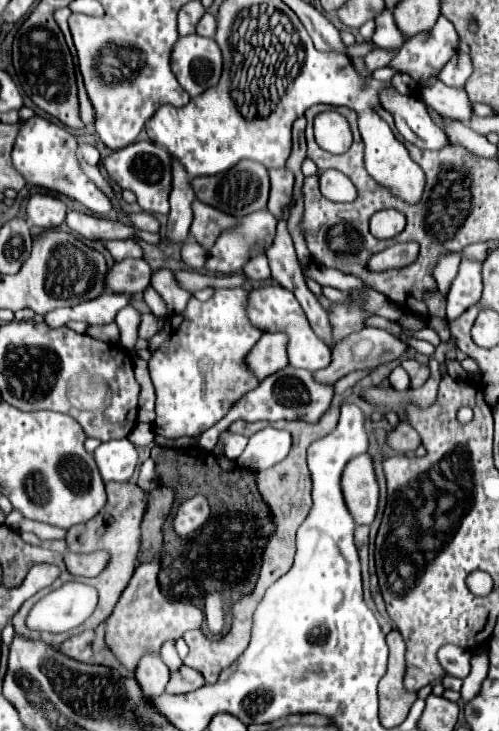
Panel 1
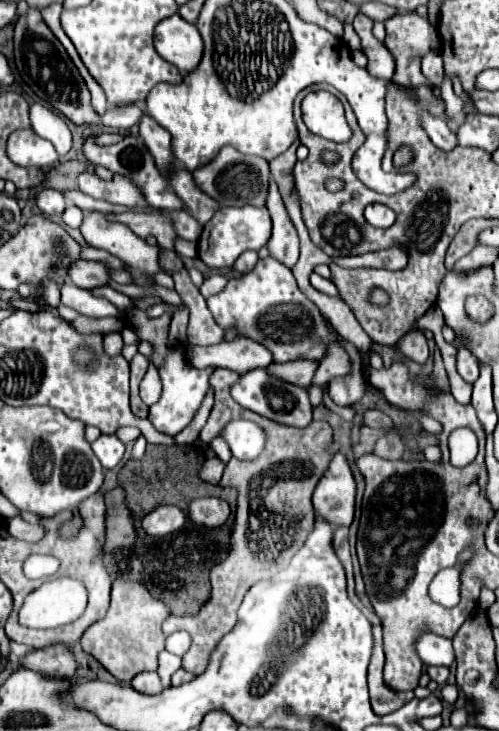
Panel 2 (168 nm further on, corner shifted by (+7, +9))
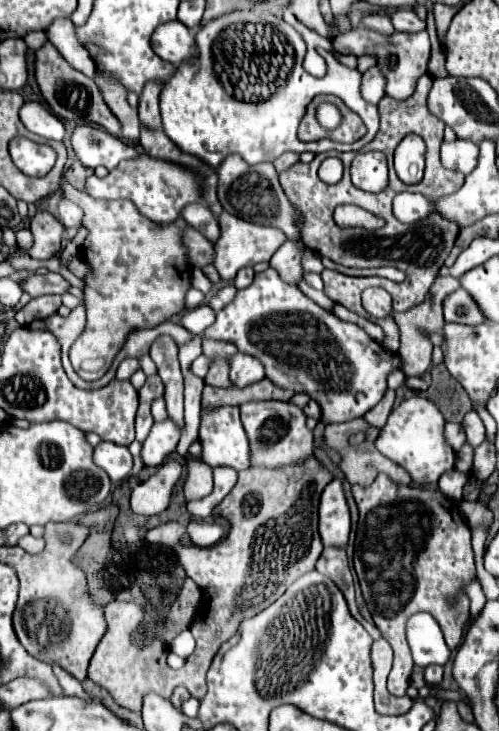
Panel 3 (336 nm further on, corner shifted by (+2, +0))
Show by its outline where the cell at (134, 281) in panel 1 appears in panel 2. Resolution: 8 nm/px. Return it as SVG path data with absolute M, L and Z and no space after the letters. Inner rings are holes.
M80 260L72 270L68 270L68 280L80 288L102 288L110 284L110 268L102 262Z

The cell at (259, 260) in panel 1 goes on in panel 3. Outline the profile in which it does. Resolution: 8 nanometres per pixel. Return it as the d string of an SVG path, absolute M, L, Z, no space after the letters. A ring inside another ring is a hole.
M245 267L245 269L241 269L239 273L237 273L237 277L235 277L235 287L237 289L245 289L245 287L249 287L251 283L253 283L253 269L251 267Z

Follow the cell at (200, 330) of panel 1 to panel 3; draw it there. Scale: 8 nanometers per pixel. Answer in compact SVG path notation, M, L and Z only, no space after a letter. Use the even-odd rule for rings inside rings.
M171 419L155 423L149 437L141 445L143 465L159 467L167 459L167 455L175 451L179 437L181 437L181 431L177 431L177 425Z

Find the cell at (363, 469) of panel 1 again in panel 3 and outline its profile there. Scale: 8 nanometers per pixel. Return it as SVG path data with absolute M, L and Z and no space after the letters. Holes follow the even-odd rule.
M333 479L319 503L319 535L325 547L345 547L351 531L349 507L343 495L343 485L339 479Z

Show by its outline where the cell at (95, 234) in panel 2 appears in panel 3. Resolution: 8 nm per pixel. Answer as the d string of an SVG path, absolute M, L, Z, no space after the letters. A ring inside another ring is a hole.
M63 179L65 197L83 207L85 217L83 225L89 229L89 235L83 243L83 259L93 269L91 275L85 277L85 293L83 305L87 311L87 325L79 339L69 349L69 359L77 375L85 381L101 379L107 369L111 367L115 355L125 345L125 337L137 329L157 327L159 323L171 319L173 315L185 309L185 295L191 289L191 265L189 265L189 251L183 245L183 231L189 227L181 217L169 225L155 223L143 217L133 201L117 199L117 201L101 201L91 199L85 191L77 191L69 181Z

